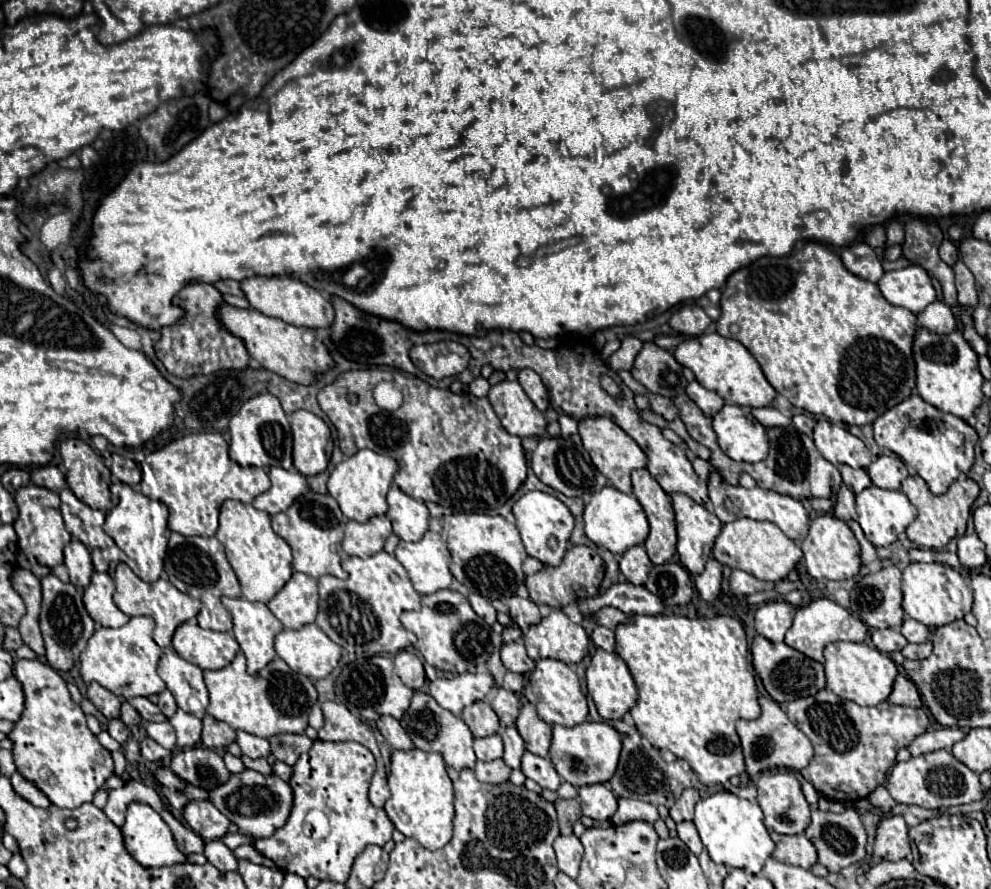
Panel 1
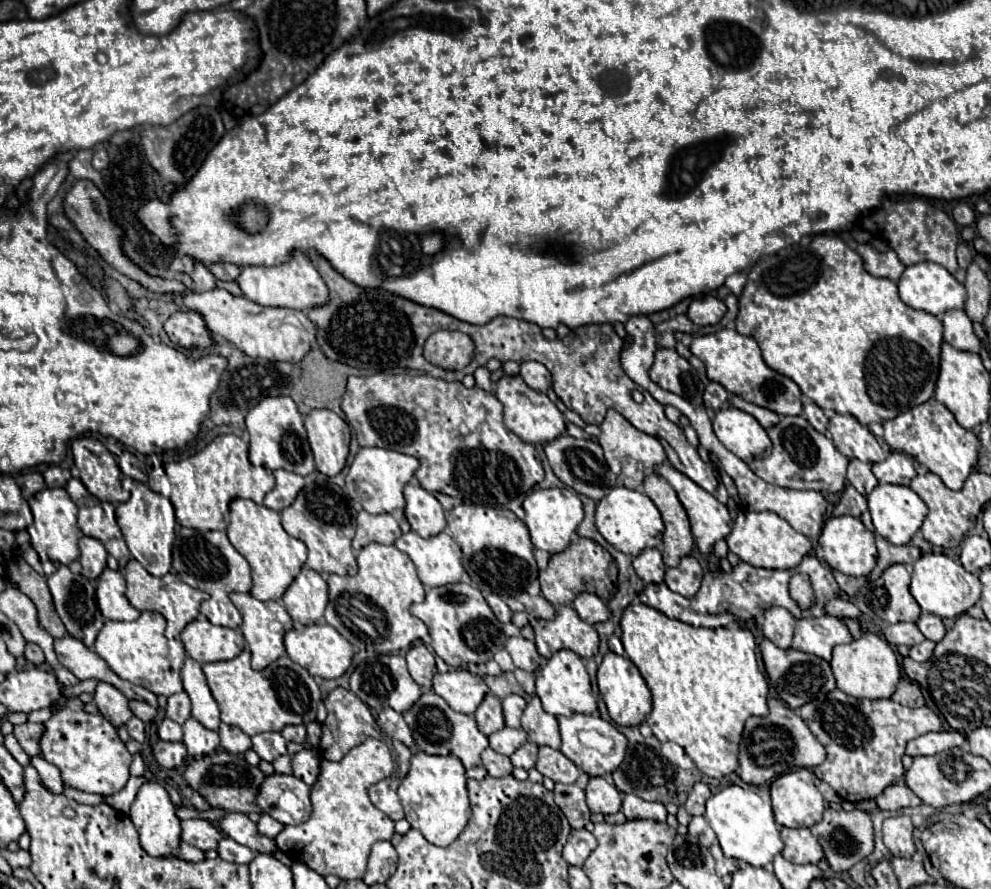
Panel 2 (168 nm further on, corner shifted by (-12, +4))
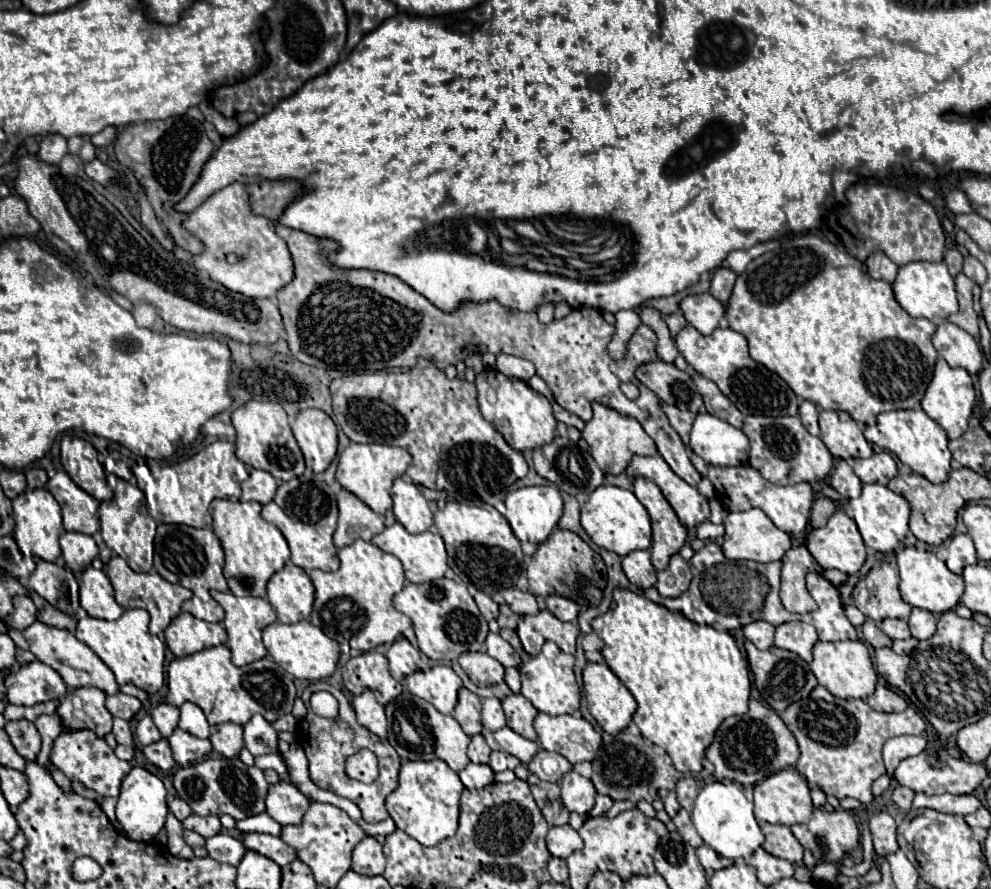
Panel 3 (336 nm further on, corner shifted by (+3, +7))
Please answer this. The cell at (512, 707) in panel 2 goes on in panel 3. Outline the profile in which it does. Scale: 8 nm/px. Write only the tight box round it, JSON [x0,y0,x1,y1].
[482,698,506,732]

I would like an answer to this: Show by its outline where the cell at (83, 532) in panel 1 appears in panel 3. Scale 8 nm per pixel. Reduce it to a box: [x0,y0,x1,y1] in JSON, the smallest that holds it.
[46,470,100,534]

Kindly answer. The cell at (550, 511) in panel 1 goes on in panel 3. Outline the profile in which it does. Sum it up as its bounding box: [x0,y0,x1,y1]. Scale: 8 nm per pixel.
[506,486,562,544]

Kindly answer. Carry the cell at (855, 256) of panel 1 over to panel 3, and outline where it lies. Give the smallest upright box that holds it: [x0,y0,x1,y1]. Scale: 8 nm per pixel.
[866,252,898,282]

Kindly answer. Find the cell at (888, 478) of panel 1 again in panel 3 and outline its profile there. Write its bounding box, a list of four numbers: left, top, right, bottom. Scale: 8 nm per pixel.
[854,452,896,484]

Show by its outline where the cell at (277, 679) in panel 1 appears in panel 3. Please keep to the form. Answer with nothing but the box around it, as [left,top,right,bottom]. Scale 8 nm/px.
[166,646,296,726]

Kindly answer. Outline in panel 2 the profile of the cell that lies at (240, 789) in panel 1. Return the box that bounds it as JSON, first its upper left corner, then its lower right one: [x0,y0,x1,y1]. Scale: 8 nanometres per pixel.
[255,773,311,825]

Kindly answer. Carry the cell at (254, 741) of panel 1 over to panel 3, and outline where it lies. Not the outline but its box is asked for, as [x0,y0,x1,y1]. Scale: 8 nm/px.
[244,714,278,756]

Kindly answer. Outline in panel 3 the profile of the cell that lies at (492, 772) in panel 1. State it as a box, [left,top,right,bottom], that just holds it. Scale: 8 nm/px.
[468,736,490,764]

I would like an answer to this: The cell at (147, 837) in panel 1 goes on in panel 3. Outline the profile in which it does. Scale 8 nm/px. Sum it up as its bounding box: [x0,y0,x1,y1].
[116,766,168,842]

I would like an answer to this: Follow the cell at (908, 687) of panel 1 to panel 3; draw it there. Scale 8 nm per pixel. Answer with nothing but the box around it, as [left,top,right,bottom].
[866,684,908,712]

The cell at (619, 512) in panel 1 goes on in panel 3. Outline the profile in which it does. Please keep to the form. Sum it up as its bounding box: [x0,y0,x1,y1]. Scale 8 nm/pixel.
[582,484,652,556]

